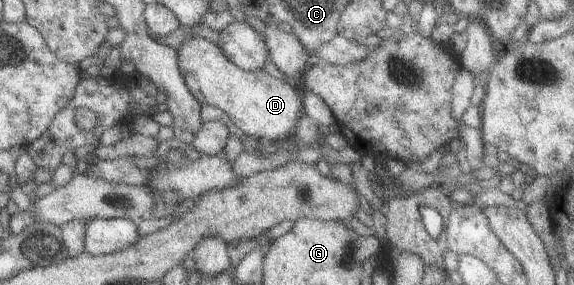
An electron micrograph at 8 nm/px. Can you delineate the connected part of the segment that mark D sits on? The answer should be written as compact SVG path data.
M187 37L176 51L178 69L185 86L201 104L220 109L239 128L241 135L266 143L279 143L289 137L303 115L303 97L295 91L288 78L272 77L263 69L244 71L238 69L217 43L201 37Z

